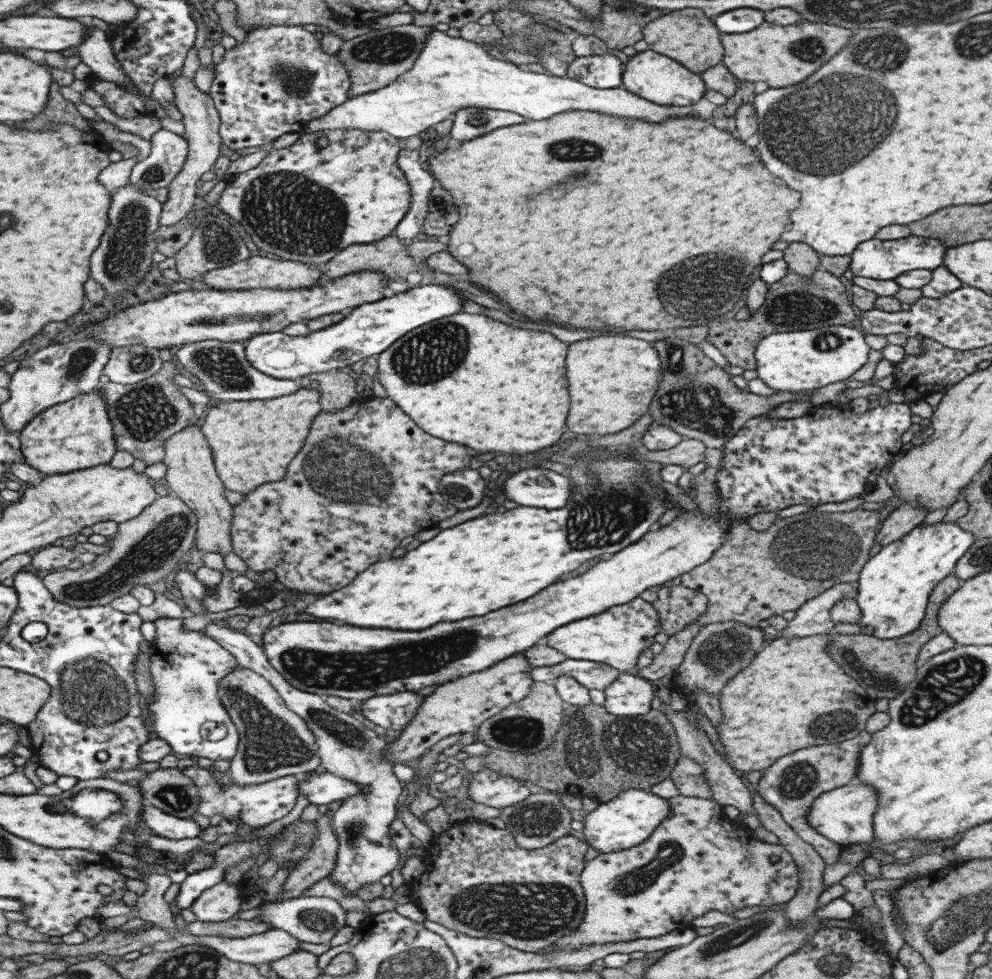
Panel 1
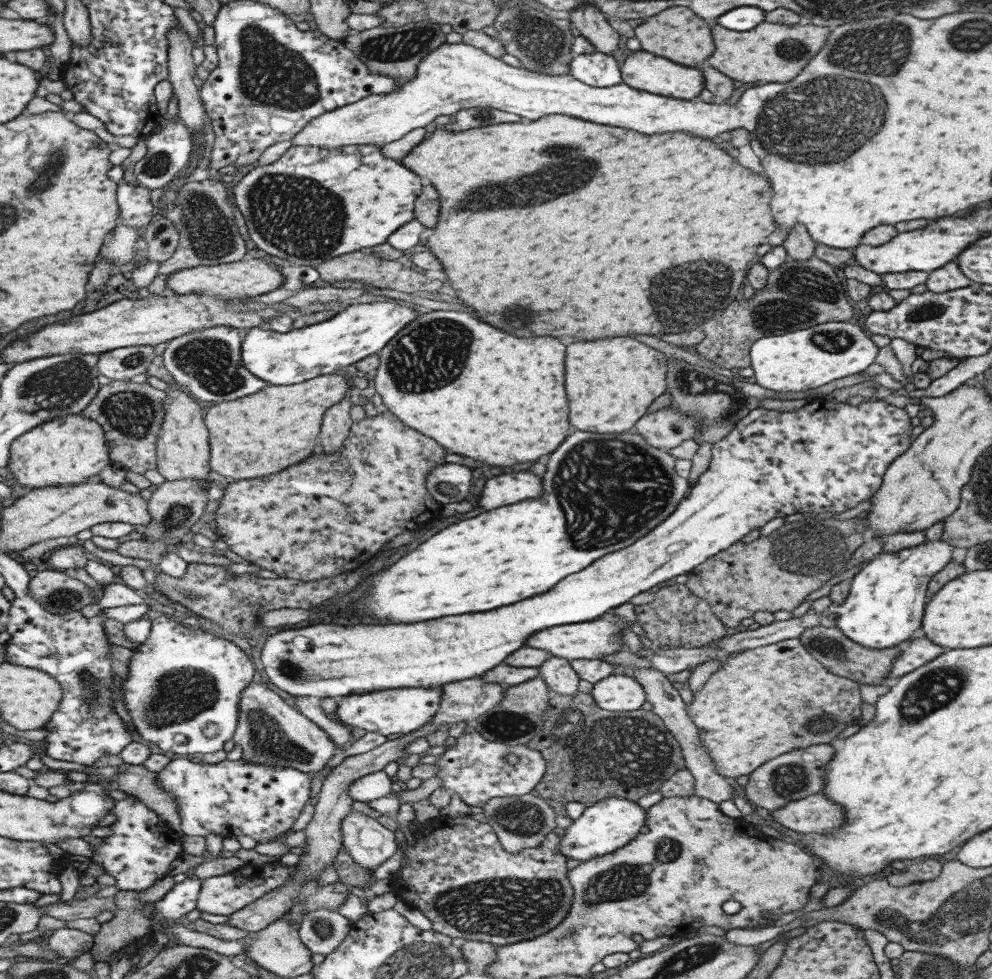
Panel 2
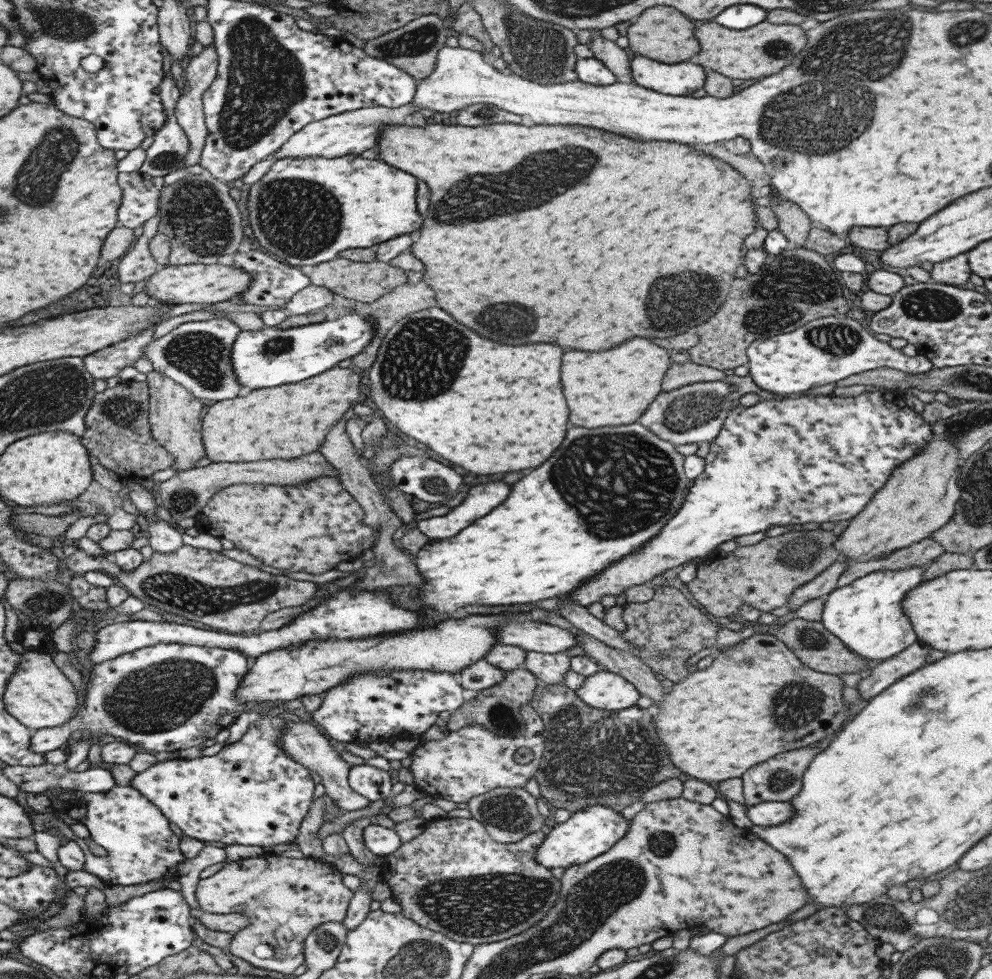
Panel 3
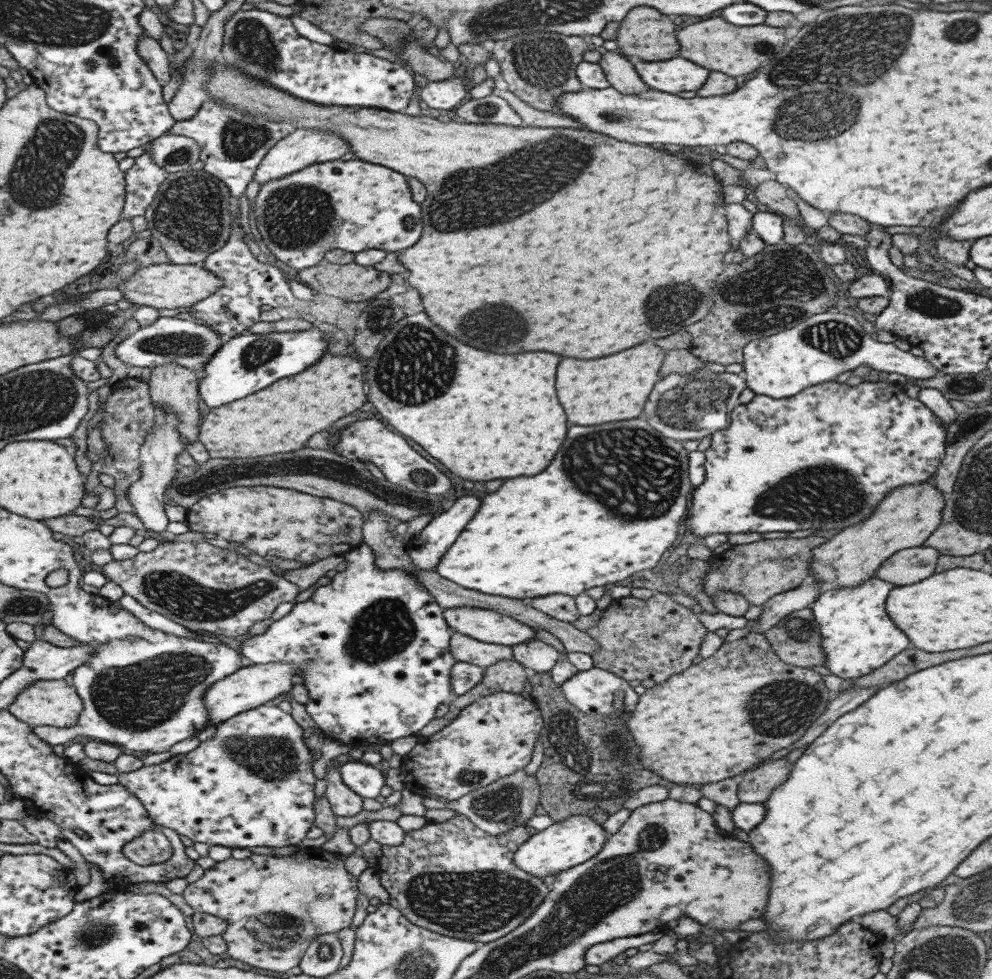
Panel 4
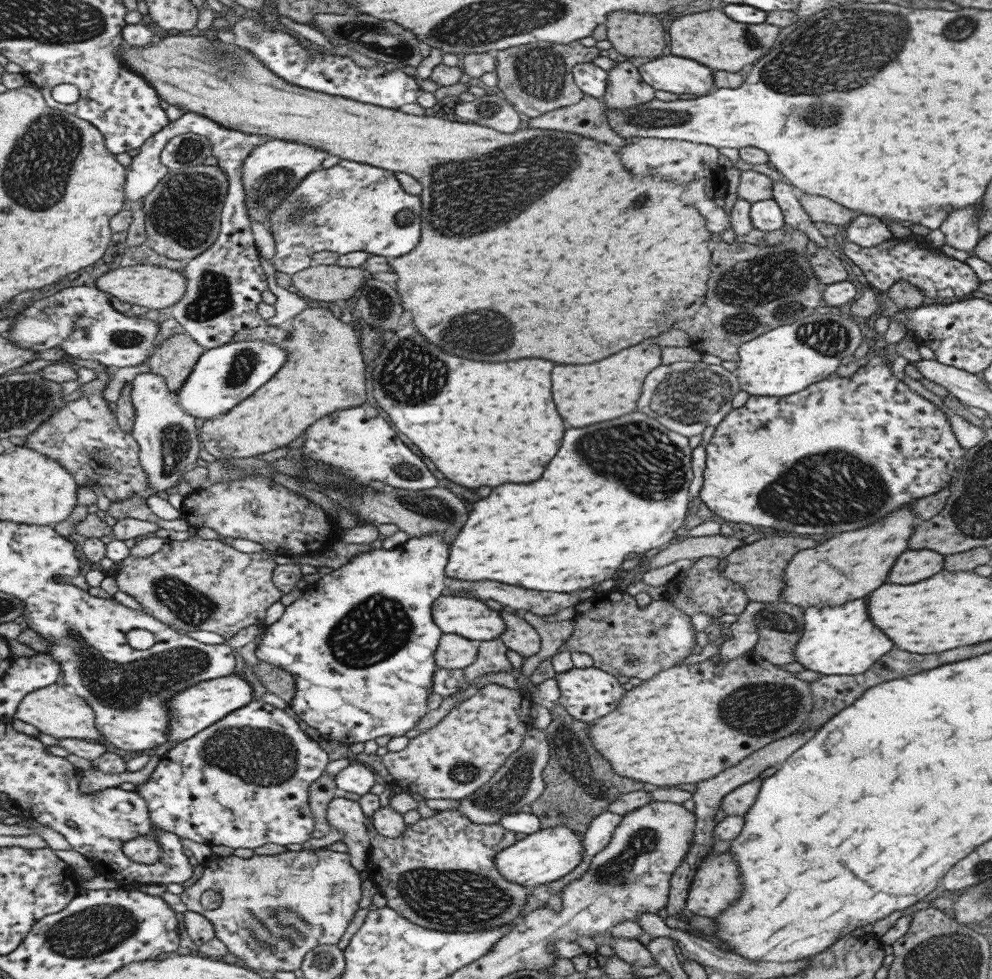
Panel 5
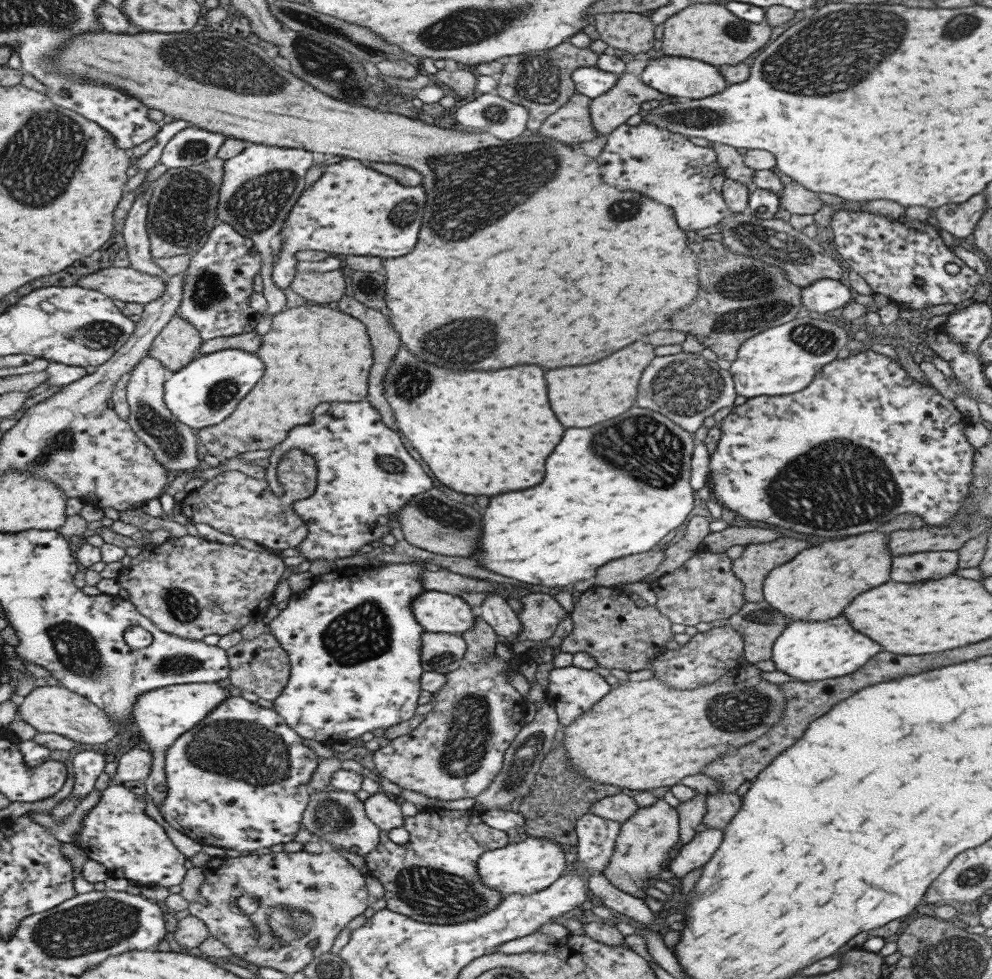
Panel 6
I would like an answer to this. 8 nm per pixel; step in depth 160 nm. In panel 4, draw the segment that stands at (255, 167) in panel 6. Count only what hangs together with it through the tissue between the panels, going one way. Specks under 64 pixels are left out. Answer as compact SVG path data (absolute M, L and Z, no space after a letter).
M295 129L287 136L281 137L265 154L256 166L253 179L257 184L265 184L270 180L281 178L297 172L310 164L339 159L345 152L349 152L348 144L336 134L324 130Z

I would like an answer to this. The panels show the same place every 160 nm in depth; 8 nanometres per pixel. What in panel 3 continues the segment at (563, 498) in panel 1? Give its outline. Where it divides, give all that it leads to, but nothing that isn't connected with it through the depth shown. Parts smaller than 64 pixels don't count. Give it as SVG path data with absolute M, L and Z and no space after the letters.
M487 482L469 488L465 498L441 516L431 516L417 521L416 527L429 541L443 540L455 536L461 528L481 518L485 512L495 508L509 494L509 486L503 482Z

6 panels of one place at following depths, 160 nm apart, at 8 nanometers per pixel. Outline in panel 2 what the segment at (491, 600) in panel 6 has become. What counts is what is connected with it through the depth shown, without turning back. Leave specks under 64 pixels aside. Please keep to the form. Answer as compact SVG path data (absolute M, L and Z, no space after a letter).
M551 655L536 666L536 669L549 692L560 695L574 695L579 692L579 678L568 660Z

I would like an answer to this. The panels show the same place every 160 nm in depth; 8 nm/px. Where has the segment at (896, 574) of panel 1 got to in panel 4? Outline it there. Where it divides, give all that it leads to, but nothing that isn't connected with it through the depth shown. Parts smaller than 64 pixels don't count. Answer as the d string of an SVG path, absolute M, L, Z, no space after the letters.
M868 578L857 586L824 591L809 605L811 614L818 626L818 634L820 634L819 646L825 656L824 667L833 676L838 676L842 679L856 679L879 668L892 656L901 652L903 648L907 648L909 640L903 636L903 632L899 632L893 626L893 622L885 614L883 606L888 592L893 587L896 587L896 585L879 578Z

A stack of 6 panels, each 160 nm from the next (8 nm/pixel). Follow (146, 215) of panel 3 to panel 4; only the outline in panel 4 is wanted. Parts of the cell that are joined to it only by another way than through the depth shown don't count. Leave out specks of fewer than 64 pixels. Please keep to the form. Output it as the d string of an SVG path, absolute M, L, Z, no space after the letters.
M145 143L144 152L134 158L132 167L127 170L125 175L125 206L122 217L125 219L133 218L133 216L144 216L145 210L149 208L159 185L165 180L167 172L160 166L157 166L150 159L150 150L152 150L152 143Z

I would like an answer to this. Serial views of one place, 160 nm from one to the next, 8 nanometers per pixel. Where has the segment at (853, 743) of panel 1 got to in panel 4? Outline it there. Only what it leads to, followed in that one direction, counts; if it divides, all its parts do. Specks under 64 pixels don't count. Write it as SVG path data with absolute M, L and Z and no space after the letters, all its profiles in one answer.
M785 756L775 760L765 760L759 766L742 773L736 795L740 803L757 804L767 800L774 786L784 783L792 765Z

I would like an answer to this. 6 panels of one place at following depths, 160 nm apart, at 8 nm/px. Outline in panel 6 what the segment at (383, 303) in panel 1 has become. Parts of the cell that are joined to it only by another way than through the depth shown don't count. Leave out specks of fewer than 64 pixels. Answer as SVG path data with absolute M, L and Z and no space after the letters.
M225 348L198 355L164 380L163 404L180 425L187 426L191 430L220 424L261 378L263 371L263 363L253 352Z

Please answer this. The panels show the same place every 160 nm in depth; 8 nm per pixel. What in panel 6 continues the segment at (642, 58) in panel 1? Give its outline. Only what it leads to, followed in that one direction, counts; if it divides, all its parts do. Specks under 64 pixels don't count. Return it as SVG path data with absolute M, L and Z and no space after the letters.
M664 56L649 60L641 74L641 82L657 90L662 95L697 100L725 90L726 80L717 72L717 68L681 56Z

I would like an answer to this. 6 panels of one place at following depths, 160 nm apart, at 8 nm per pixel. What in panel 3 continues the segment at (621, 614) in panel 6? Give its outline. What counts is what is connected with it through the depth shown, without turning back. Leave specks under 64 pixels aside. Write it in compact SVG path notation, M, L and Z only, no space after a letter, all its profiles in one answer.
M667 586L655 588L652 598L646 602L625 602L621 620L625 623L625 628L619 632L621 638L640 650L636 654L640 662L672 683L679 682L689 674L685 661L690 656L715 644L718 628L712 617L693 607L681 591Z

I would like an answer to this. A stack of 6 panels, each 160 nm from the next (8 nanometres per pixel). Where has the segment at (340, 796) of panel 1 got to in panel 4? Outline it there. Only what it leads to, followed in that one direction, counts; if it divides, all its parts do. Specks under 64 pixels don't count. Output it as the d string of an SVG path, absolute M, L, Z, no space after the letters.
M343 759L338 771L343 784L361 798L375 798L384 785L381 772L360 760Z

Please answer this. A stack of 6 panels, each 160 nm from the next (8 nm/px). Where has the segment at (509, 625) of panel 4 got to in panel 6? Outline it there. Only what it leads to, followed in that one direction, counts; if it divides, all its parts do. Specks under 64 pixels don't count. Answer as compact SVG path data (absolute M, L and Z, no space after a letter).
M434 590L421 591L410 602L410 611L424 632L451 634L469 630L477 613L456 594Z

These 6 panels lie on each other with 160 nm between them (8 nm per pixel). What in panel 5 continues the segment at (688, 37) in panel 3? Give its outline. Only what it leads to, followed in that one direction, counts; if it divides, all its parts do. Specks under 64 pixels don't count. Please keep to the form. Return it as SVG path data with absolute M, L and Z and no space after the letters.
M613 12L604 25L616 58L630 60L640 56L651 60L663 56L663 28L657 18L635 12Z

